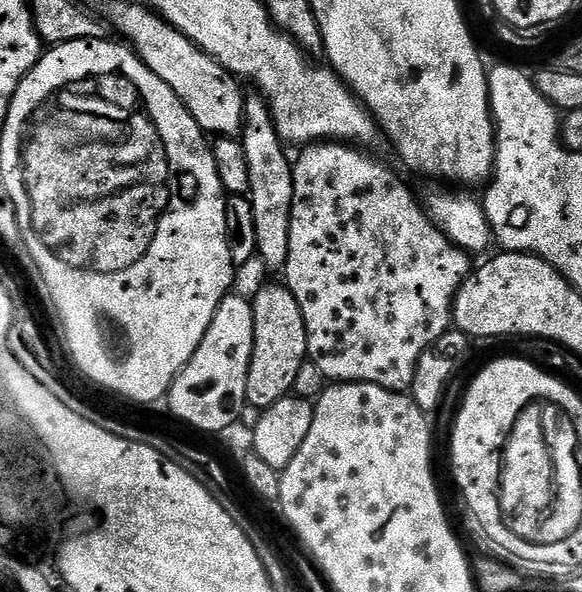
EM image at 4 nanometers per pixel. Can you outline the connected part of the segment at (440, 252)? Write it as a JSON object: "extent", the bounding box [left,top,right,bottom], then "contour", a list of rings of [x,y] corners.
{"extent":[285,141,473,392],"contour":[[[320,141],[313,143],[302,148],[303,151],[299,155],[299,160],[296,158],[293,163],[293,170],[295,176],[293,177],[293,209],[291,210],[291,224],[289,225],[289,257],[287,258],[287,265],[285,274],[285,286],[291,292],[291,296],[297,301],[297,305],[301,305],[301,317],[305,321],[305,333],[307,334],[307,357],[321,374],[324,380],[338,381],[341,383],[372,383],[373,385],[381,385],[390,391],[406,392],[411,386],[413,381],[413,373],[417,369],[417,361],[421,357],[421,353],[425,353],[425,349],[429,349],[429,345],[433,345],[433,341],[437,341],[443,336],[447,330],[452,326],[453,320],[451,318],[451,307],[455,303],[455,295],[459,291],[459,287],[463,284],[463,280],[471,274],[473,270],[473,262],[471,263],[472,256],[461,248],[455,246],[454,243],[449,242],[445,237],[445,233],[435,226],[431,216],[427,214],[426,210],[415,200],[415,195],[386,167],[383,163],[378,163],[371,155],[366,155],[366,150],[356,149],[354,146],[348,145],[342,141]]]}

